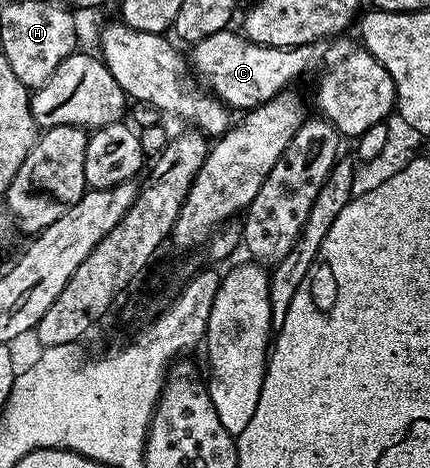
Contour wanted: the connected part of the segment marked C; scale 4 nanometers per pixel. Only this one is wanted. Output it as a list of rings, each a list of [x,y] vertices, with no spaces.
[[[228,29],[223,32],[215,32],[196,42],[192,46],[191,59],[189,63],[193,72],[207,85],[205,86],[218,101],[234,110],[248,111],[262,105],[264,101],[270,101],[275,95],[286,92],[290,88],[289,81],[304,75],[308,69],[313,69],[320,63],[325,70],[321,73],[321,78],[317,81],[317,109],[316,111],[322,118],[325,118],[337,129],[342,138],[356,139],[367,131],[367,127],[375,127],[386,120],[385,116],[394,112],[397,104],[395,95],[395,83],[383,67],[369,54],[369,50],[362,47],[356,40],[341,41],[345,39],[333,39],[324,46],[325,50],[321,53],[322,46],[314,43],[311,45],[296,45],[294,49],[276,49],[266,45],[256,45],[254,41],[248,41],[240,32]]]

